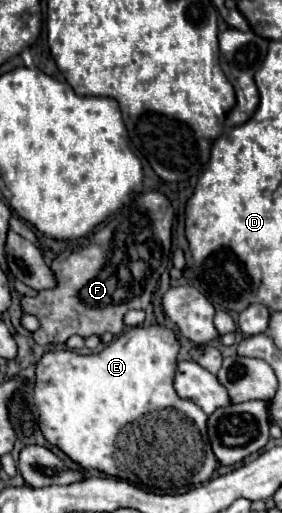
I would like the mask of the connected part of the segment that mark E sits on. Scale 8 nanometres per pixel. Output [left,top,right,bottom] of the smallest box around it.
[34,326,218,490]

